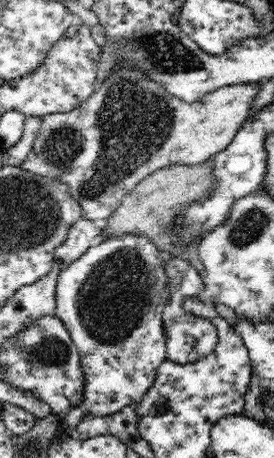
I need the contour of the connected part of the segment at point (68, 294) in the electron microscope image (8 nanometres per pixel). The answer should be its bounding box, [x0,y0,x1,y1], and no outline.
[54,234,170,439]

